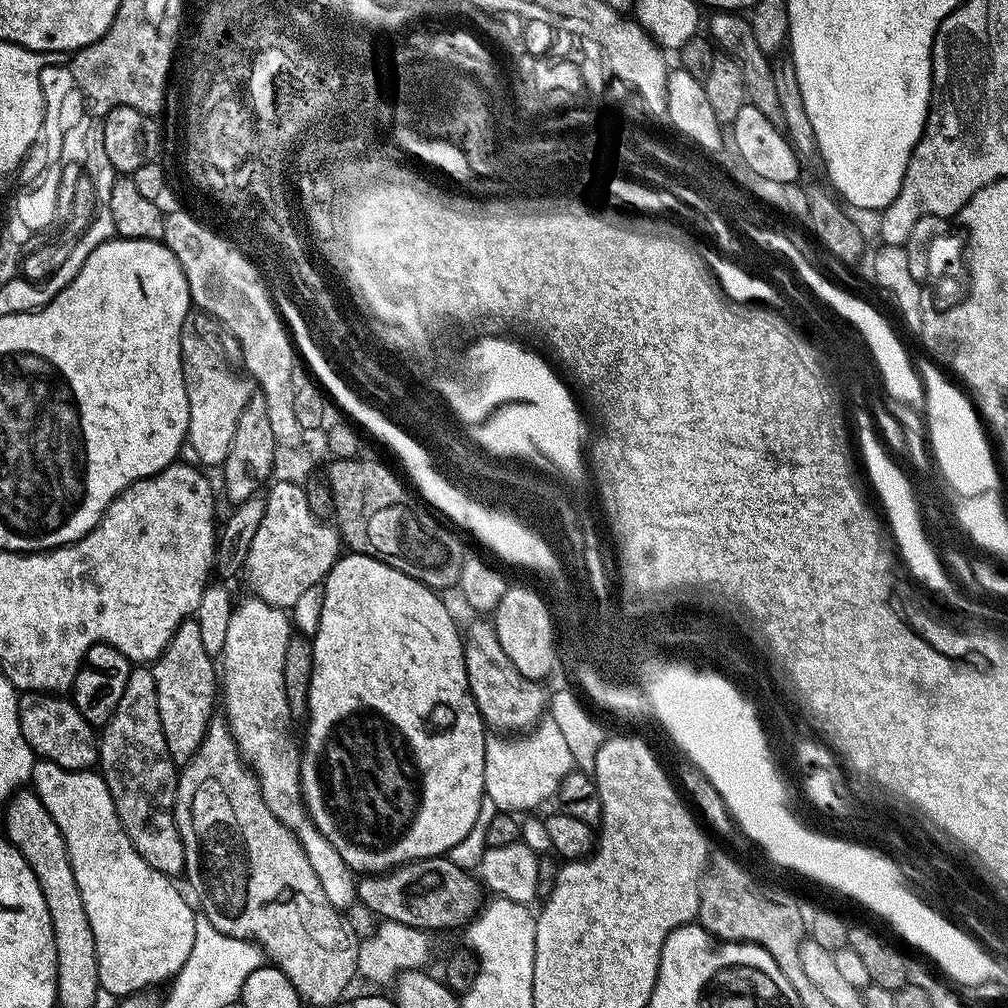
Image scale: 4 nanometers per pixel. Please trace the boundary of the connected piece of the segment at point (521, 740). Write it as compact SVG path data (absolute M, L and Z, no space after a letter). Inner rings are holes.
M551 716L543 717L529 734L511 738L489 737L483 766L485 797L494 802L497 811L520 814L522 810L536 810L542 802L555 795L561 779L573 771L574 765L558 724Z

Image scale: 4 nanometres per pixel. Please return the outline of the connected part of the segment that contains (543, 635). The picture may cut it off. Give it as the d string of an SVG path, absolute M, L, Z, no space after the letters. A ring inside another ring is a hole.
M508 586L490 619L498 634L498 642L510 662L528 680L547 681L552 667L556 668L557 631L553 625L549 601L532 588ZM541 596L541 597L540 597Z

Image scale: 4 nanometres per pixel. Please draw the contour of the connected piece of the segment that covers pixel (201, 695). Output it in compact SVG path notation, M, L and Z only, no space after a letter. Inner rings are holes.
M195 618L182 621L170 638L166 650L151 665L154 690L158 694L158 718L162 718L162 734L166 734L166 746L172 760L183 766L202 746L202 738L208 733L208 723L218 708L218 668L214 658L206 654L206 645L198 630Z

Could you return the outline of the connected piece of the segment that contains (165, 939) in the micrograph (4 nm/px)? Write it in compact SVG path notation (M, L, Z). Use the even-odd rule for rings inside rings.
M37 759L35 766L32 767L30 784L35 791L36 797L42 802L42 806L46 806L46 810L50 810L50 818L54 818L54 822L58 822L58 830L62 830L62 838L66 842L66 850L70 854L70 866L74 866L74 879L78 881L78 891L82 894L82 903L86 906L86 918L90 918L90 930L94 930L94 942L98 950L98 974L100 975L101 989L113 998L123 998L134 992L141 992L144 989L158 986L156 984L162 983L163 980L165 982L171 981L176 972L182 970L186 958L190 958L190 946L194 946L194 926L196 925L197 913L195 911L192 912L187 898L172 885L175 883L158 870L151 868L138 854L138 850L134 850L126 830L122 830L122 822L116 813L114 798L106 786L104 777L96 770L68 772L64 768L59 768L56 764L52 764L49 760Z

